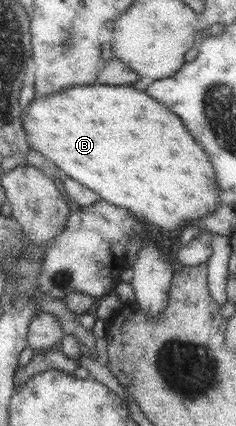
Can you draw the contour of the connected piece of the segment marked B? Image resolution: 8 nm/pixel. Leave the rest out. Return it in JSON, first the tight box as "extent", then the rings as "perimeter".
{"extent":[20,85,218,232],"perimeter":[[[75,85],[73,87],[57,90],[55,93],[47,94],[45,97],[34,96],[35,99],[27,105],[27,109],[20,113],[21,127],[26,135],[26,144],[30,149],[38,151],[47,161],[58,167],[60,172],[63,172],[66,177],[70,177],[77,181],[83,187],[94,191],[101,200],[107,203],[116,205],[120,208],[125,208],[138,219],[147,222],[149,225],[155,227],[159,232],[171,231],[181,225],[189,224],[192,219],[200,218],[202,215],[210,214],[218,203],[218,195],[215,186],[215,172],[207,161],[205,152],[199,147],[199,144],[189,137],[189,133],[185,131],[185,127],[181,125],[181,121],[169,113],[167,109],[163,109],[161,104],[149,97],[144,91],[133,88],[132,85]]]}

